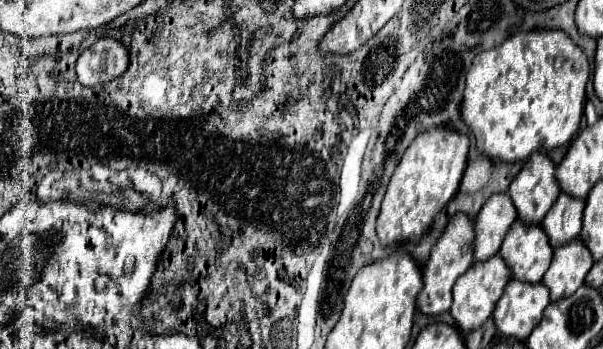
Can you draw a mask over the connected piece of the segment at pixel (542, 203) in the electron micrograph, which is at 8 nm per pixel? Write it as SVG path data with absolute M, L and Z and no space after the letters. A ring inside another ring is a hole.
M533 153L513 179L509 195L517 215L527 225L541 223L561 193L555 177L555 165L545 153Z

